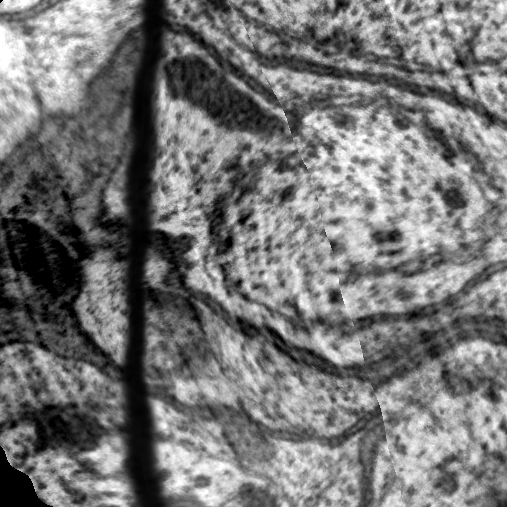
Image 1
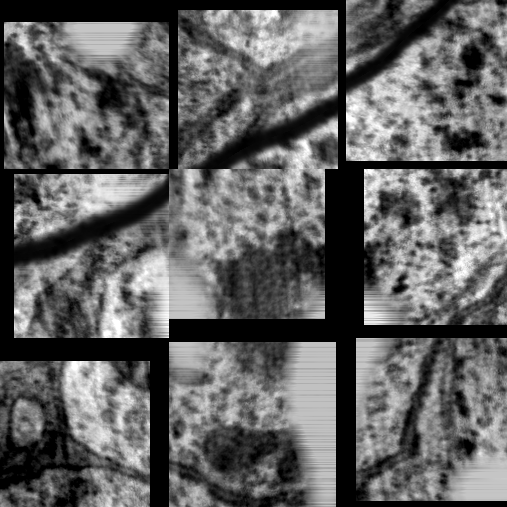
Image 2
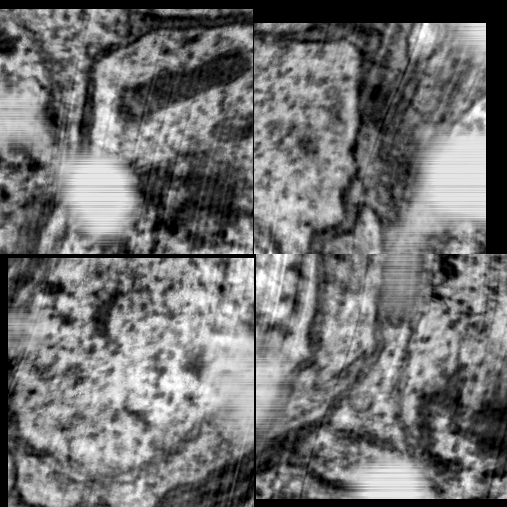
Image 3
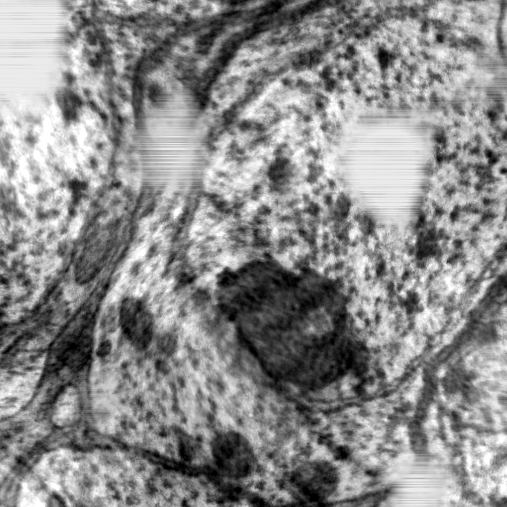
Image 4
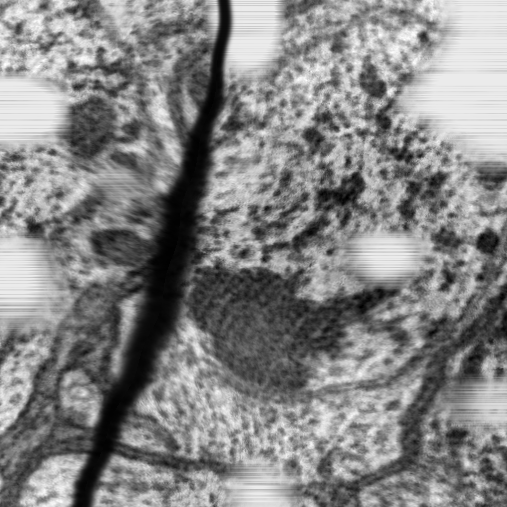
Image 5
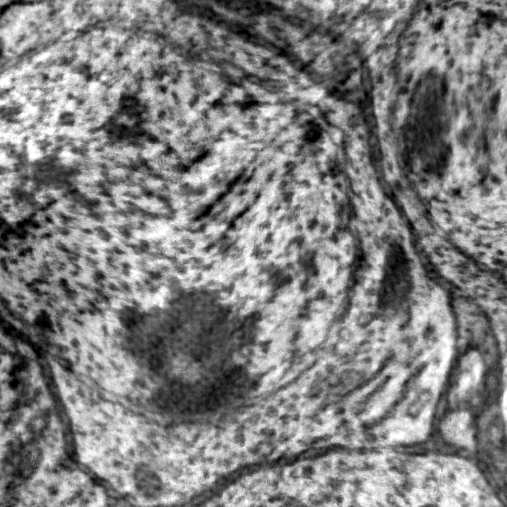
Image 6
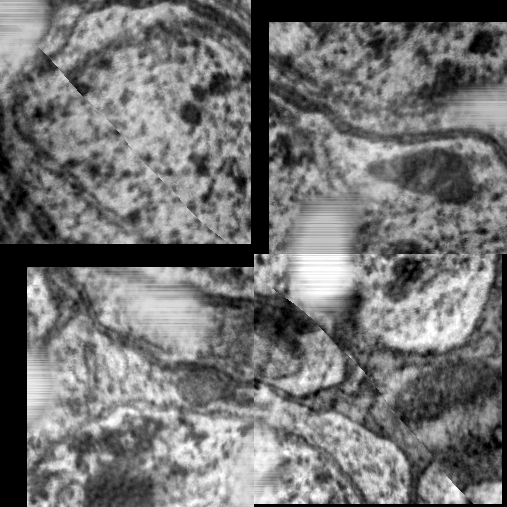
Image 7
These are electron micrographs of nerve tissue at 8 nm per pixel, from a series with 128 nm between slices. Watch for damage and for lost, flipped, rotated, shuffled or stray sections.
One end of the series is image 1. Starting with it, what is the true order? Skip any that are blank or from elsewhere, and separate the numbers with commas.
1, 7, 3, 2, 4, 5, 6

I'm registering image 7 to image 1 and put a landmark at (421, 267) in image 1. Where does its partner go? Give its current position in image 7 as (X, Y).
(58, 148)

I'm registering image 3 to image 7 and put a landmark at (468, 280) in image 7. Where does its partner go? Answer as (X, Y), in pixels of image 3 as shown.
(269, 61)

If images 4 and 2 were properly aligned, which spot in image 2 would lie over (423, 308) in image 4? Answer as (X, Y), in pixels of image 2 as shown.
(465, 265)

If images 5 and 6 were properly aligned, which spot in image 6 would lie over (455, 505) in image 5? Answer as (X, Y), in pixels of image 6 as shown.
(49, 501)

